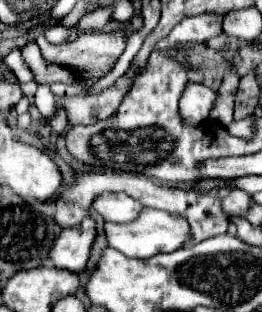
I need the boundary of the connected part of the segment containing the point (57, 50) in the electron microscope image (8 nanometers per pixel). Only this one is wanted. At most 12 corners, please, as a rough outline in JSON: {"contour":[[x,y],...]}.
{"contour":[[126,28],[80,34],[72,42],[38,38],[46,62],[84,70],[92,88],[126,48]]}

